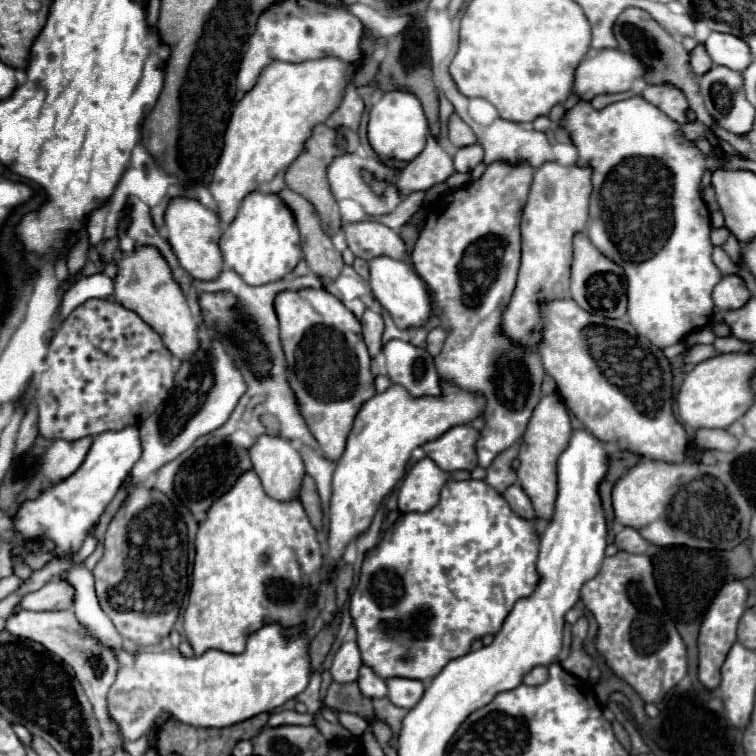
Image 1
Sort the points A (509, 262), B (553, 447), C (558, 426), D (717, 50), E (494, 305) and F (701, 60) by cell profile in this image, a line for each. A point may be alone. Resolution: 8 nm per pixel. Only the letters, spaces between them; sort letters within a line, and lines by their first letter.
A E
B C
D
F

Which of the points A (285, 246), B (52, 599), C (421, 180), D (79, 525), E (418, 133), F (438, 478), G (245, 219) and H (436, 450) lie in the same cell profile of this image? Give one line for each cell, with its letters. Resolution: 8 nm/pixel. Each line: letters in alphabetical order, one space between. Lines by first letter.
A G
B
C
D
E
F
H

